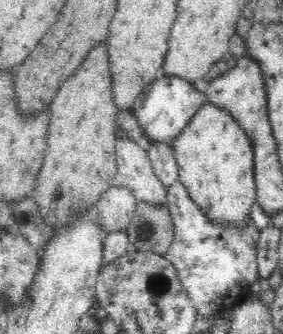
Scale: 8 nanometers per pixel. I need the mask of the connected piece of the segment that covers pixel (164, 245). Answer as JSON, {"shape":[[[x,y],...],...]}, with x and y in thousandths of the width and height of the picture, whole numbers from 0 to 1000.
{"shape":[[[488,602],[445,695],[470,746],[580,763],[618,716],[618,677],[590,611]]]}

